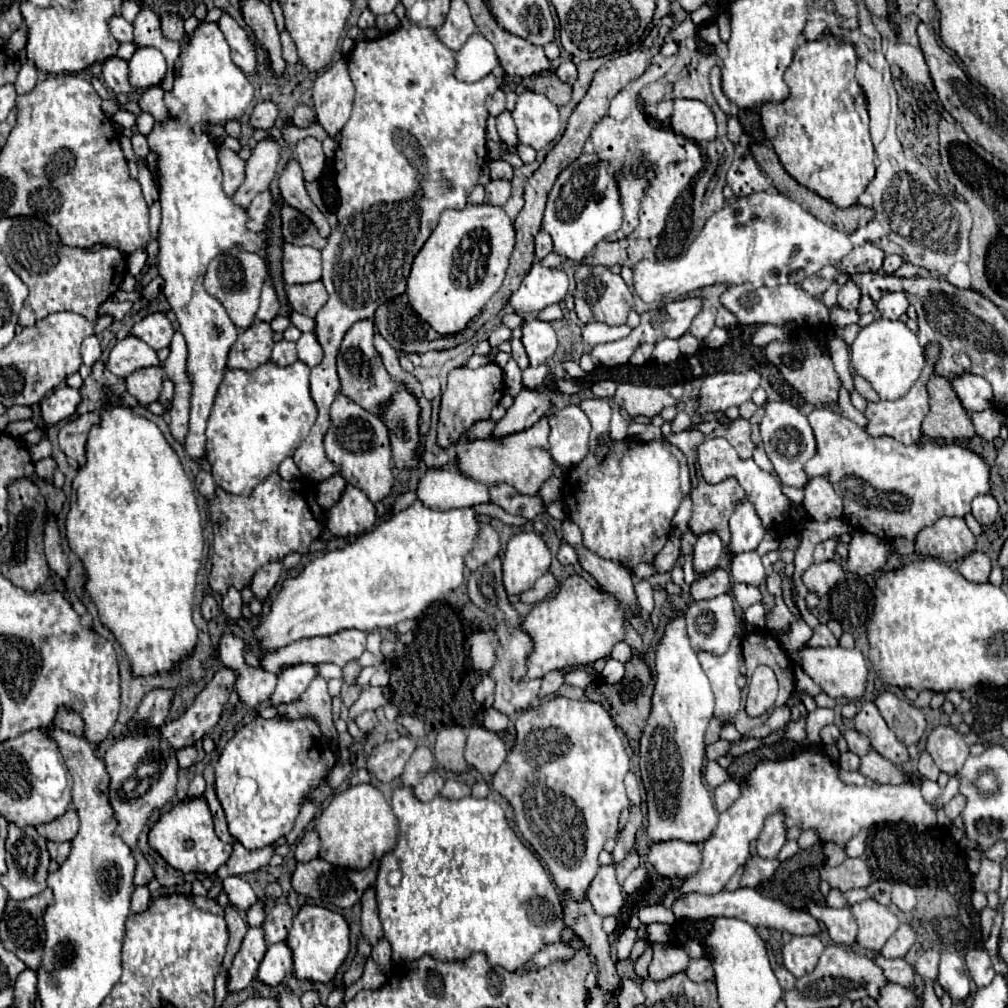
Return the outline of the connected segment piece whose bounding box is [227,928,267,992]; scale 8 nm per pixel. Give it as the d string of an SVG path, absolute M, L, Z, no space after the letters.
M249 928L229 970L229 980L227 980L229 992L243 990L251 984L265 952L267 952L267 942L263 936L263 928Z

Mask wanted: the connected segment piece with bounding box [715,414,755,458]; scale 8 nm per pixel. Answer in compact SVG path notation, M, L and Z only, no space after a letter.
M717 414L717 422L721 428L715 430L715 436L727 438L739 452L741 458L749 458L753 454L753 440L751 440L751 424L745 418L729 420L725 414Z

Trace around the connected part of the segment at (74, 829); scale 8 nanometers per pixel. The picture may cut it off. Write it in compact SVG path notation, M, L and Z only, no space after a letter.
M69 808L61 818L49 822L49 824L41 824L37 826L39 836L53 840L53 842L71 842L75 838L75 834L79 832L79 816L73 808Z

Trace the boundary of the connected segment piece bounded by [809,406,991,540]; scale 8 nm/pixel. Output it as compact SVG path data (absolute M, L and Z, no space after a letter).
M829 406L813 408L809 414L817 438L817 454L809 460L809 478L827 476L845 502L845 518L855 530L865 530L881 540L905 536L915 540L917 532L935 524L941 516L965 516L971 500L991 492L991 476L985 460L959 444L899 444L895 438L873 438L841 412Z

